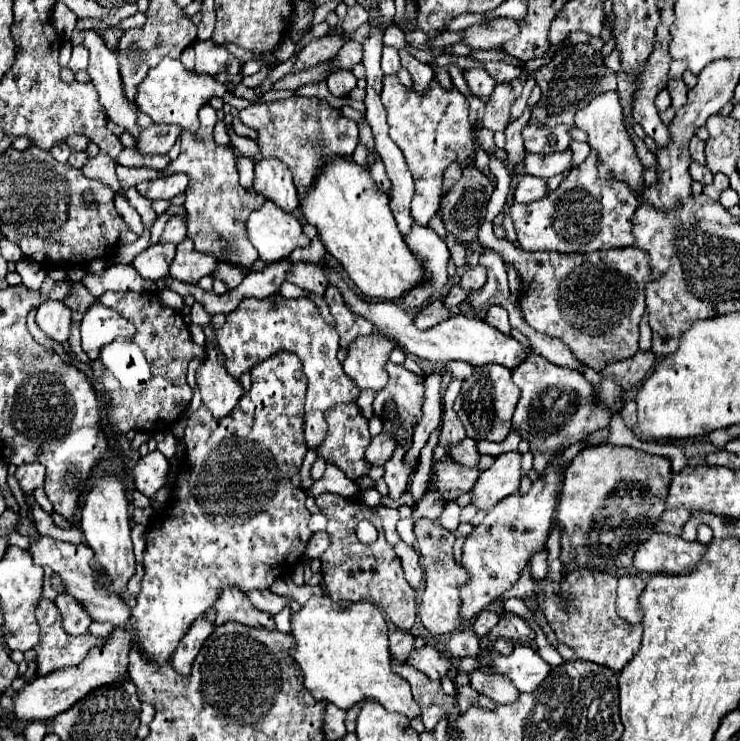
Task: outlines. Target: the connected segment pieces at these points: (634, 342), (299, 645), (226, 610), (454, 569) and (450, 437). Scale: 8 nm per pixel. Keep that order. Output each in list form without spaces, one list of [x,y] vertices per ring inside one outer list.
[[[490,222],[482,224],[478,238],[482,246],[498,252],[504,260],[510,260],[516,266],[522,278],[522,292],[518,296],[520,306],[526,312],[526,322],[536,332],[560,338],[582,364],[594,368],[596,372],[604,370],[612,362],[626,360],[638,352],[638,322],[646,310],[646,280],[650,280],[650,262],[642,248],[628,246],[614,250],[598,250],[590,254],[526,252],[522,248],[514,248],[514,244],[510,244],[508,240],[494,236]]]
[[[312,596],[290,618],[296,646],[290,656],[298,662],[304,686],[316,700],[328,700],[342,710],[368,698],[378,700],[388,712],[400,712],[408,718],[420,716],[420,708],[412,698],[410,684],[390,668],[388,624],[376,604],[342,602],[336,604],[324,596]]]
[[[226,588],[224,592],[220,592],[216,604],[212,606],[216,610],[216,624],[224,624],[224,622],[242,622],[246,626],[264,626],[264,628],[276,628],[274,626],[274,618],[266,612],[256,610],[246,594],[242,594],[238,588]]]
[[[428,518],[416,520],[414,534],[416,534],[418,552],[420,552],[420,558],[422,558],[420,562],[422,562],[424,574],[426,574],[418,616],[420,616],[420,620],[422,620],[422,624],[426,626],[428,632],[432,632],[436,636],[438,634],[452,634],[460,626],[460,616],[458,616],[460,592],[458,592],[458,586],[462,582],[466,582],[466,578],[468,578],[464,568],[458,566],[456,560],[454,560],[452,546],[454,546],[456,536],[452,532],[448,532],[446,528],[442,528],[436,520],[428,520]]]
[[[452,378],[452,382],[448,384],[448,390],[444,394],[444,408],[442,408],[442,428],[440,428],[440,436],[438,436],[438,444],[434,448],[434,456],[432,456],[432,468],[436,462],[444,462],[444,460],[450,460],[452,462],[452,456],[450,456],[450,450],[454,446],[458,446],[464,438],[466,438],[466,432],[464,432],[464,426],[454,410],[454,400],[462,388],[462,378]]]

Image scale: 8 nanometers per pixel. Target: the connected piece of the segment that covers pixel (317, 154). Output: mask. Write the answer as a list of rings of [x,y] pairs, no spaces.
[[[290,96],[286,100],[280,102],[270,102],[270,104],[254,104],[246,110],[240,112],[240,120],[254,128],[258,132],[258,146],[262,150],[262,156],[272,156],[272,158],[280,158],[282,162],[286,162],[294,174],[294,184],[298,188],[298,192],[306,192],[312,176],[316,174],[314,170],[318,170],[316,166],[322,164],[322,160],[326,156],[332,154],[340,154],[340,156],[352,156],[356,144],[358,144],[358,124],[350,118],[340,116],[326,100],[320,98],[306,98],[306,96]]]

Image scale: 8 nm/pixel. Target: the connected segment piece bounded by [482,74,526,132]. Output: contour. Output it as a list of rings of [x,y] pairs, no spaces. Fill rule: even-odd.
[[[522,74],[520,78],[516,78],[512,82],[500,82],[494,88],[494,92],[492,92],[492,96],[486,104],[486,114],[484,114],[484,120],[482,120],[484,128],[488,128],[492,132],[502,132],[508,126],[514,98],[520,96],[524,82],[526,82],[526,76]]]

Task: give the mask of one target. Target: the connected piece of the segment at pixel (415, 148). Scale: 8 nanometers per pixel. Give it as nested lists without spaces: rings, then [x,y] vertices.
[[[394,74],[384,76],[382,86],[382,104],[388,112],[390,138],[402,150],[416,184],[416,192],[412,198],[412,216],[414,220],[418,220],[418,224],[428,226],[440,206],[442,174],[448,164],[452,160],[458,160],[464,168],[474,162],[468,102],[458,90],[444,90],[434,79],[430,82],[428,92],[422,96],[412,88],[406,88]]]

